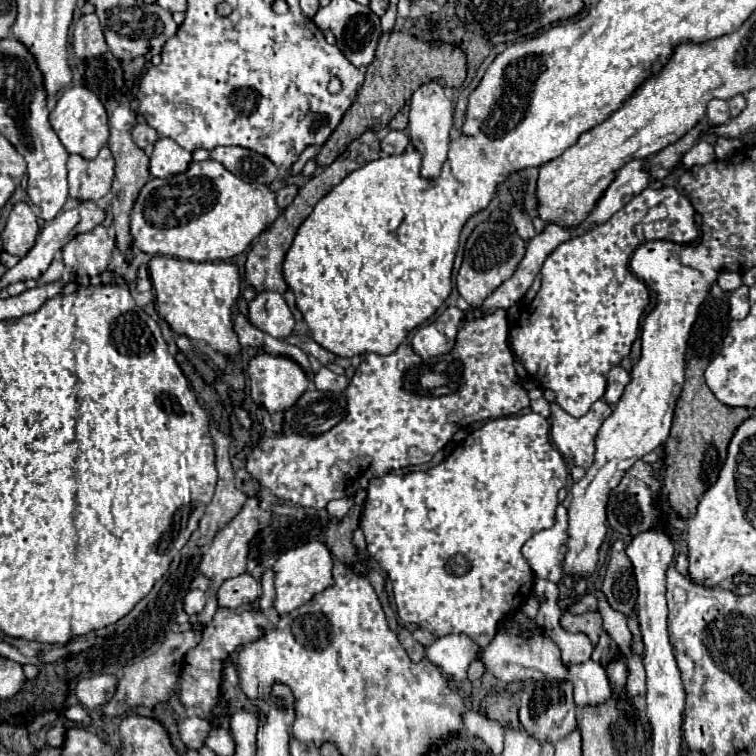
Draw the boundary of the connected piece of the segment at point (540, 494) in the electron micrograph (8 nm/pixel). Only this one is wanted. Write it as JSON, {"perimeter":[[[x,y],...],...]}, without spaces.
{"perimeter":[[[537,413],[511,415],[511,417],[487,421],[481,429],[469,433],[467,439],[463,443],[459,443],[455,447],[455,451],[445,461],[441,461],[437,467],[431,467],[427,471],[413,471],[407,475],[391,475],[389,473],[385,477],[377,477],[377,479],[369,481],[367,499],[365,499],[363,513],[361,513],[361,529],[367,539],[367,551],[379,563],[379,567],[383,571],[387,571],[387,575],[393,583],[393,595],[395,595],[399,617],[407,623],[425,627],[425,629],[433,631],[435,635],[465,633],[477,645],[487,645],[495,637],[497,629],[505,623],[505,619],[513,617],[515,611],[519,611],[525,605],[525,601],[529,599],[529,595],[533,591],[535,575],[533,575],[529,563],[525,561],[525,557],[521,555],[521,547],[533,533],[537,533],[541,529],[549,529],[555,523],[555,507],[559,505],[557,493],[565,485],[565,481],[567,481],[567,467],[565,467],[561,453],[557,453],[557,449],[553,447],[551,439],[549,439],[549,419],[545,419]]]}

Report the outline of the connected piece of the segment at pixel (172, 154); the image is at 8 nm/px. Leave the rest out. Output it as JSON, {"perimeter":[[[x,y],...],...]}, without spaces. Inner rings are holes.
{"perimeter":[[[159,139],[151,153],[149,171],[153,177],[173,177],[183,173],[191,163],[191,153],[179,147],[173,139]]]}

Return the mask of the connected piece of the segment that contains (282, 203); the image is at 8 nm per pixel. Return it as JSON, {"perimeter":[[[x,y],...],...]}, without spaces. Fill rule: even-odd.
{"perimeter":[[[285,185],[285,187],[281,187],[279,191],[277,191],[277,197],[275,197],[275,201],[277,201],[277,207],[283,211],[291,201],[293,201],[293,197],[297,195],[297,187],[295,185]]]}

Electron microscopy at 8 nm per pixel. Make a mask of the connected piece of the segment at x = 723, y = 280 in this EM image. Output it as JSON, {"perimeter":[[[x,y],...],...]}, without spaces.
{"perimeter":[[[723,271],[723,273],[719,275],[717,283],[719,283],[719,287],[721,287],[723,291],[735,291],[735,289],[741,285],[741,275],[735,273],[735,271]]]}

